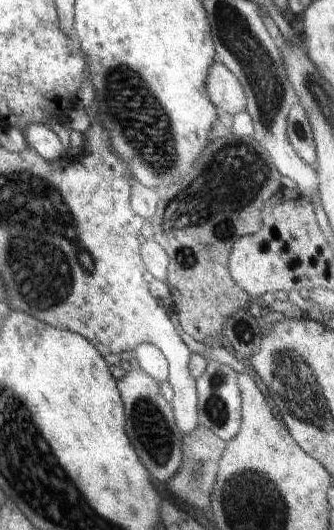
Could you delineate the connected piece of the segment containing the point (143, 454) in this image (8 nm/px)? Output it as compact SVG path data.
M138 367L116 382L125 404L125 432L131 440L131 446L149 474L167 482L180 469L183 458L183 434L176 425L169 399L161 393L160 383Z

